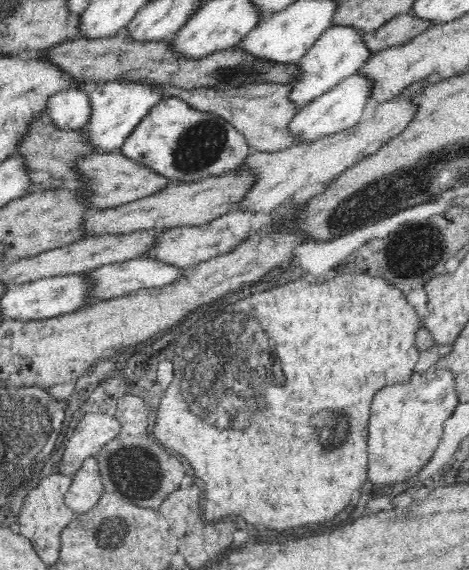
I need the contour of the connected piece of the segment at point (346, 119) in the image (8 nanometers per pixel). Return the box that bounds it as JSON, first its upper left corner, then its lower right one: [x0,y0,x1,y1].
[288,75,372,144]

